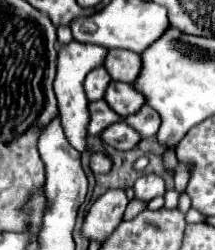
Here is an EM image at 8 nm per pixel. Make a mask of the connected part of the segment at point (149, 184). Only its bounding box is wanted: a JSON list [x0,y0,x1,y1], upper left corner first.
[134,173,164,203]

